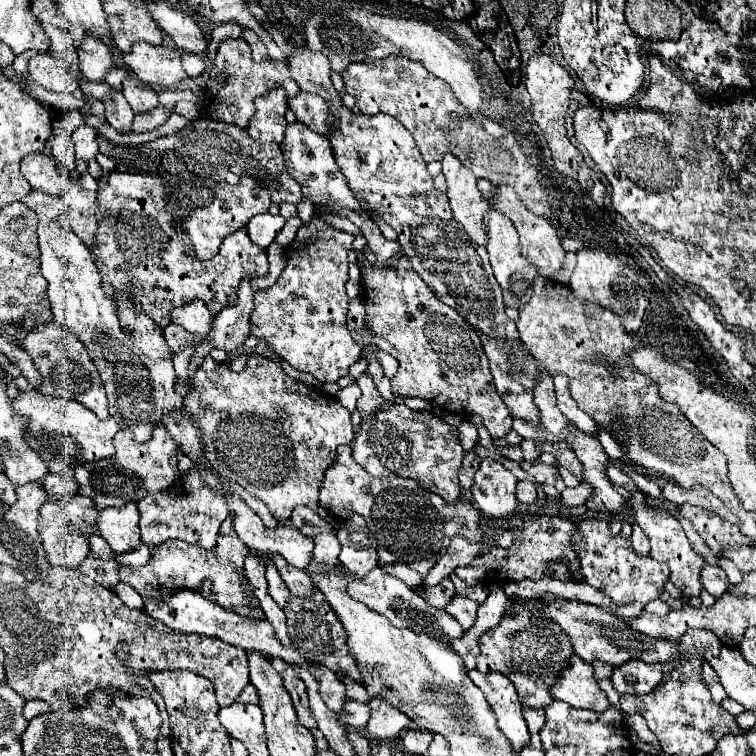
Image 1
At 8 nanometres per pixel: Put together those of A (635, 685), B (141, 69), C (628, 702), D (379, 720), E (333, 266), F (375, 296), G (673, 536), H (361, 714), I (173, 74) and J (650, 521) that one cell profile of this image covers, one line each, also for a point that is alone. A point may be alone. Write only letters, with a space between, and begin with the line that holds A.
A
B I
C
D
E
F
G J
H

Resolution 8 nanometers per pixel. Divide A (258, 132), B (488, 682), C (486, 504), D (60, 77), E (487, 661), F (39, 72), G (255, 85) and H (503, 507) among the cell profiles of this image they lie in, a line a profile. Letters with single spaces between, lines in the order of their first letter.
A
B
C H
D F
E
G

